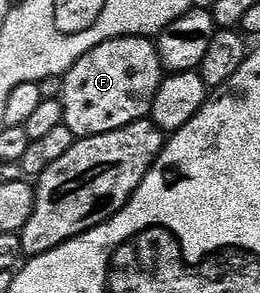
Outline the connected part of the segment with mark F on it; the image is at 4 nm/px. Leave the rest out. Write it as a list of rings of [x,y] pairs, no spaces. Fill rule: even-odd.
[[[117,37],[105,41],[86,53],[64,74],[60,100],[64,107],[63,125],[67,125],[76,139],[95,137],[108,131],[128,127],[132,123],[149,118],[157,91],[164,80],[162,60],[158,58],[158,46],[149,37]]]

